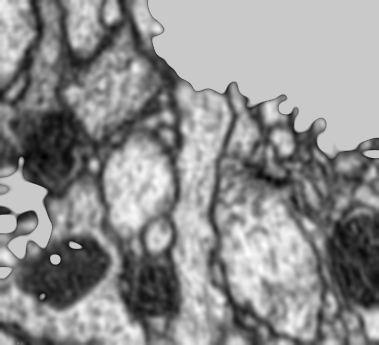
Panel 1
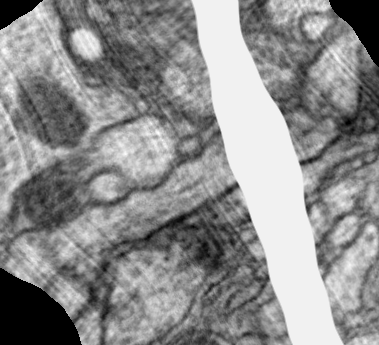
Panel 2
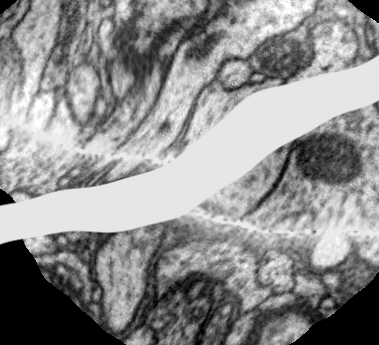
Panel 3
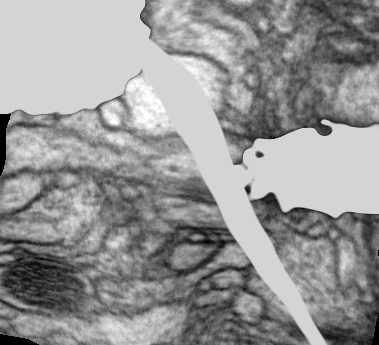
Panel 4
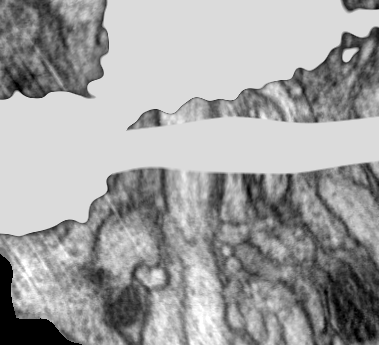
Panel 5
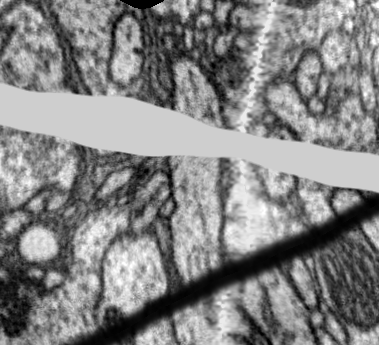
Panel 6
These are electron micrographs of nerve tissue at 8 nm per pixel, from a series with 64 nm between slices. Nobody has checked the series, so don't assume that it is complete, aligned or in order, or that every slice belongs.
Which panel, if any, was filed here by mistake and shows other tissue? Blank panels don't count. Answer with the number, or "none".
none

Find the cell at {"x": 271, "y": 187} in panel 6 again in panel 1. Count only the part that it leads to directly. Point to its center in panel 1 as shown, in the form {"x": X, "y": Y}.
{"x": 283, "y": 135}

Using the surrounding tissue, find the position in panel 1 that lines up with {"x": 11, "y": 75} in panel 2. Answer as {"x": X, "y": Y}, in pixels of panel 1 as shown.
{"x": 14, "y": 292}

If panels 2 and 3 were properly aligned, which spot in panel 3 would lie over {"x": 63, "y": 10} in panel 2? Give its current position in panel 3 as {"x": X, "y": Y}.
{"x": 361, "y": 269}

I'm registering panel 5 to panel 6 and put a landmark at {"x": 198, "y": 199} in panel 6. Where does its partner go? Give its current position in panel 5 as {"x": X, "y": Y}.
{"x": 192, "y": 203}

